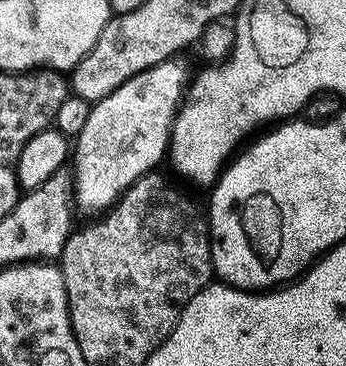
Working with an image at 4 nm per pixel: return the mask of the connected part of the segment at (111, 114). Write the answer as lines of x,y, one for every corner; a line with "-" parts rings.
143,76
128,80
124,88
116,88
112,96
97,103
94,110
86,118
82,131
76,138
76,149
72,154
72,170
78,173
73,179
74,201
77,209
90,216
102,216
116,205
118,199
136,183
143,181
161,162
168,158
170,136
176,117
176,102
174,106
174,82
170,78
154,78
158,76

